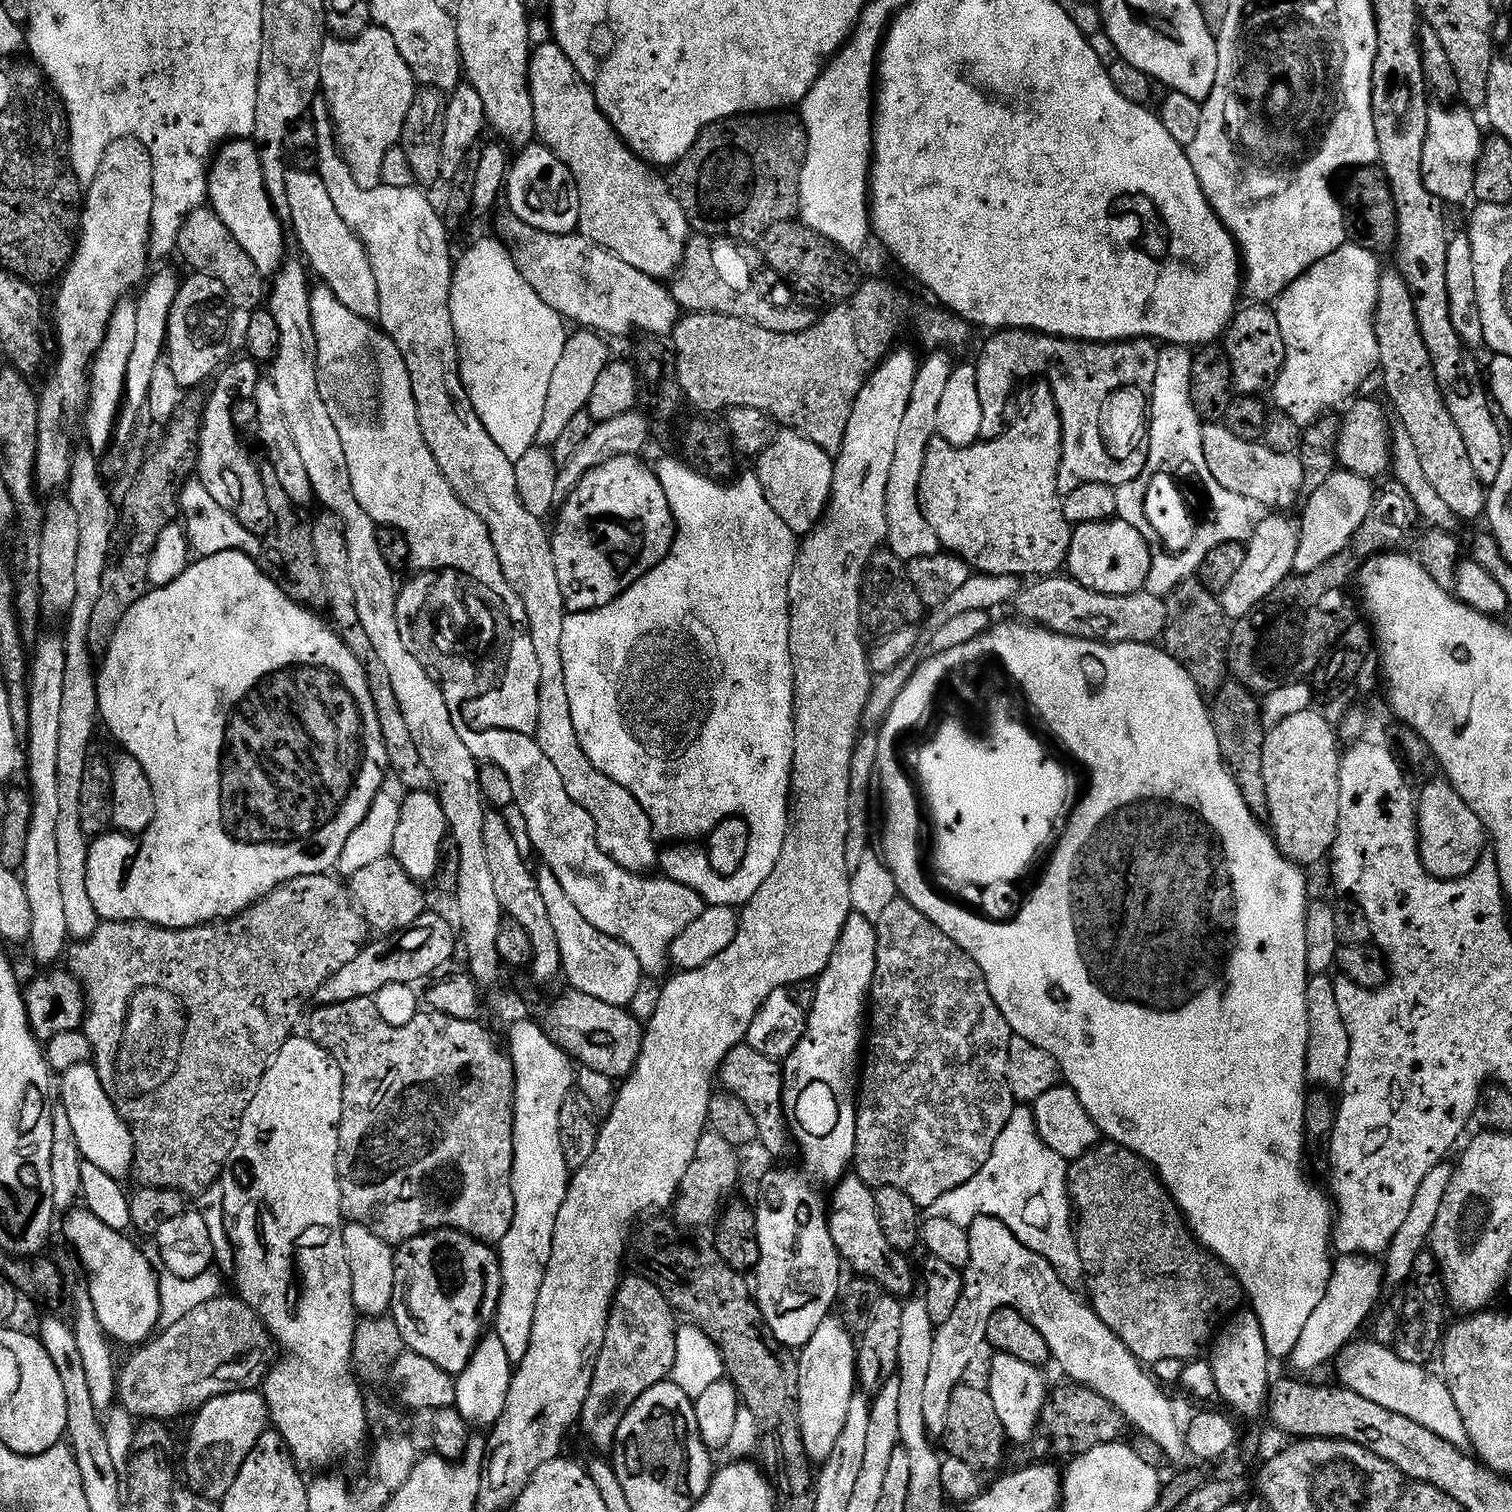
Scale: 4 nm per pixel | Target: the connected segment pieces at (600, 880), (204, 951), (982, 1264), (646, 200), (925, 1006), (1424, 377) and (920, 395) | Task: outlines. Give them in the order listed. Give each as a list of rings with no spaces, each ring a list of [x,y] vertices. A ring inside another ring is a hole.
[[[463,711],[452,717],[454,730],[458,730],[462,742],[466,742],[466,750],[470,750],[470,754],[474,754],[478,762],[487,762],[506,770],[506,775],[510,777],[510,787],[514,789],[515,804],[526,817],[526,826],[530,829],[530,842],[535,855],[544,856],[543,863],[552,871],[554,878],[562,882],[562,890],[566,890],[570,902],[578,906],[582,918],[586,918],[586,922],[590,922],[594,930],[602,930],[602,934],[620,940],[630,950],[634,950],[634,958],[638,958],[640,971],[645,977],[662,975],[670,968],[672,943],[678,938],[678,934],[682,934],[682,930],[686,930],[686,926],[690,926],[694,918],[704,913],[704,899],[694,894],[694,890],[690,890],[689,887],[678,886],[678,882],[663,879],[656,874],[631,872],[618,866],[618,862],[614,862],[606,854],[602,854],[602,850],[596,844],[596,827],[590,814],[586,814],[586,810],[582,810],[582,806],[578,806],[578,802],[574,802],[574,798],[566,794],[566,786],[562,786],[558,770],[550,763],[550,758],[542,754],[535,738],[526,734],[514,734],[510,730],[479,732],[468,728]]]
[[[321,874],[318,876],[299,876],[290,882],[286,882],[281,888],[275,888],[269,896],[264,896],[256,904],[250,905],[245,912],[241,912],[238,916],[233,916],[230,920],[217,920],[211,924],[199,924],[197,928],[159,928],[157,924],[145,924],[143,922],[104,922],[97,928],[93,936],[88,937],[87,940],[82,940],[73,943],[66,952],[67,971],[71,972],[84,988],[84,998],[86,1001],[86,1015],[82,1025],[84,1036],[90,1042],[92,1047],[92,1060],[96,1066],[96,1073],[102,1082],[102,1090],[106,1090],[106,1094],[110,1098],[110,1102],[118,1110],[118,1114],[127,1122],[128,1128],[132,1132],[132,1137],[136,1143],[136,1163],[134,1165],[135,1179],[140,1179],[139,1182],[145,1188],[165,1188],[166,1190],[174,1190],[175,1192],[184,1193],[185,1197],[196,1198],[201,1192],[210,1187],[211,1184],[217,1183],[223,1177],[224,1168],[228,1164],[230,1154],[234,1150],[234,1142],[236,1136],[240,1133],[242,1126],[242,1118],[246,1114],[246,1110],[250,1106],[250,1102],[254,1102],[254,1094],[258,1094],[258,1086],[262,1082],[262,1078],[266,1074],[266,1070],[274,1062],[274,1058],[282,1050],[282,1046],[287,1040],[291,1040],[294,1033],[297,1031],[296,1023],[300,1019],[303,1021],[304,1007],[309,1003],[310,1005],[315,1001],[316,992],[327,982],[334,974],[338,974],[338,970],[342,970],[342,966],[347,966],[349,962],[354,962],[354,958],[358,958],[358,954],[366,946],[366,941],[370,936],[370,929],[364,923],[364,918],[360,914],[359,908],[356,907],[349,889],[344,888],[339,884],[341,881],[332,874]]]
[[[980,1216],[968,1227],[970,1238],[970,1262],[963,1269],[964,1289],[962,1302],[958,1302],[958,1310],[953,1316],[939,1325],[934,1338],[934,1359],[930,1362],[930,1382],[926,1382],[926,1398],[922,1407],[926,1413],[926,1426],[928,1435],[933,1438],[943,1437],[946,1430],[947,1416],[950,1414],[951,1395],[955,1388],[965,1379],[968,1367],[976,1360],[980,1347],[985,1347],[988,1339],[988,1323],[990,1318],[999,1308],[1013,1308],[1030,1322],[1030,1326],[1038,1329],[1038,1334],[1046,1338],[1046,1346],[1050,1346],[1052,1360],[1060,1363],[1060,1368],[1065,1372],[1067,1379],[1073,1384],[1083,1384],[1085,1388],[1102,1394],[1115,1408],[1123,1414],[1125,1421],[1132,1424],[1148,1440],[1153,1440],[1164,1451],[1164,1456],[1174,1463],[1180,1464],[1184,1459],[1189,1459],[1188,1442],[1182,1420],[1176,1417],[1176,1408],[1167,1396],[1165,1389],[1151,1375],[1146,1373],[1145,1365],[1141,1364],[1136,1356],[1120,1341],[1117,1336],[1098,1318],[1095,1308],[1083,1295],[1076,1293],[1075,1287],[1065,1284],[1063,1278],[1056,1273],[1054,1266],[1046,1262],[1046,1258],[1039,1256],[1034,1250],[1022,1246],[1018,1238],[1000,1220],[989,1216]]]
[[[537,43],[528,63],[530,98],[534,98],[534,126],[536,140],[546,145],[574,174],[574,182],[580,191],[579,235],[591,240],[597,248],[612,252],[622,262],[642,270],[642,274],[668,278],[684,263],[684,251],[690,239],[690,225],[682,206],[668,189],[667,179],[659,176],[657,169],[628,149],[616,135],[612,123],[602,114],[588,83],[574,70],[574,62],[555,44]]]
[[[897,898],[886,906],[882,918],[874,921],[878,938],[878,954],[876,955],[876,977],[872,983],[870,997],[870,1031],[866,1036],[866,1051],[862,1056],[862,1075],[858,1080],[858,1099],[856,1101],[856,1159],[854,1175],[873,1190],[894,1186],[894,1190],[902,1190],[902,1194],[910,1197],[916,1207],[927,1210],[942,1198],[942,1194],[950,1194],[950,1190],[958,1190],[970,1178],[977,1176],[986,1166],[990,1154],[994,1150],[994,1142],[998,1142],[998,1134],[1006,1130],[1006,1122],[1010,1122],[1013,1110],[1018,1101],[1012,1096],[1008,1081],[1008,1063],[1010,1062],[1010,1042],[1014,1035],[1012,1027],[1006,1022],[1002,1010],[998,1010],[998,1002],[990,994],[990,986],[974,958],[966,954],[926,914],[903,898]]]
[[[1395,270],[1381,275],[1374,319],[1380,359],[1378,376],[1384,379],[1384,392],[1396,407],[1399,427],[1404,428],[1406,434],[1410,434],[1410,442],[1414,442],[1418,463],[1426,473],[1426,479],[1430,486],[1434,486],[1438,498],[1454,510],[1457,521],[1476,520],[1479,516],[1481,519],[1488,507],[1485,481],[1478,478],[1462,432],[1458,430],[1454,418],[1450,418],[1450,410],[1444,404],[1444,394],[1436,385],[1436,367],[1426,344],[1422,342],[1412,292]]]
[[[932,350],[927,353],[928,357],[923,357],[918,374],[914,378],[914,391],[910,394],[910,406],[906,406],[906,414],[902,417],[902,427],[898,434],[898,446],[894,450],[894,466],[890,466],[890,486],[886,492],[886,514],[888,515],[888,538],[886,541],[887,547],[902,561],[917,560],[918,558],[926,558],[934,556],[941,551],[940,543],[938,542],[938,534],[934,534],[934,530],[930,526],[930,522],[926,522],[926,518],[922,514],[922,506],[920,505],[920,483],[922,482],[922,466],[926,466],[926,450],[930,446],[930,442],[935,438],[936,427],[938,426],[938,405],[942,403],[942,394],[946,391],[946,382],[950,382],[950,374],[954,367],[954,361],[951,360],[949,353],[944,350]]]

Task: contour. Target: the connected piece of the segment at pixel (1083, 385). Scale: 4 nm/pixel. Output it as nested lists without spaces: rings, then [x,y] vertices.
[[[1005,328],[996,330],[991,333],[992,336],[984,344],[984,349],[980,352],[980,360],[975,361],[976,373],[978,374],[978,394],[985,406],[983,408],[982,434],[980,440],[993,440],[1000,436],[1003,431],[1003,423],[1000,424],[999,417],[1002,410],[998,406],[992,406],[993,400],[998,402],[1004,400],[1008,396],[1008,391],[1012,387],[1017,387],[1016,379],[1019,376],[1028,376],[1024,378],[1046,378],[1047,383],[1051,384],[1052,388],[1060,388],[1060,392],[1064,392],[1064,388],[1068,388],[1068,384],[1080,384],[1080,392],[1108,392],[1108,388],[1120,388],[1120,384],[1140,384],[1140,388],[1144,388],[1144,384],[1148,384],[1148,380],[1154,380],[1154,374],[1158,374],[1158,358],[1160,357],[1160,348],[1151,340],[1122,340],[1110,344],[1093,344],[1090,340],[1066,340],[1062,336],[1045,336],[1043,332],[1030,332],[1027,328]]]

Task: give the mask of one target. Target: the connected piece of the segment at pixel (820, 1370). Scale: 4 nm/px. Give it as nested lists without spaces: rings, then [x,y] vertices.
[[[833,1314],[828,1316],[822,1322],[822,1326],[818,1326],[818,1330],[814,1330],[814,1338],[810,1338],[810,1342],[799,1353],[800,1361],[800,1377],[798,1378],[798,1394],[800,1395],[800,1421],[802,1422],[802,1440],[806,1442],[806,1452],[813,1462],[823,1462],[830,1458],[830,1452],[834,1450],[834,1446],[838,1443],[838,1438],[842,1435],[842,1428],[846,1426],[846,1414],[850,1411],[850,1402],[858,1394],[858,1377],[856,1374],[856,1349],[857,1341],[852,1340],[853,1333],[850,1331],[847,1324],[839,1315]]]

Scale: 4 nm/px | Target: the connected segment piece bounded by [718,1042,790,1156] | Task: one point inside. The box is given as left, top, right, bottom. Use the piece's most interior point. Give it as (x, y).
(757, 1081)

